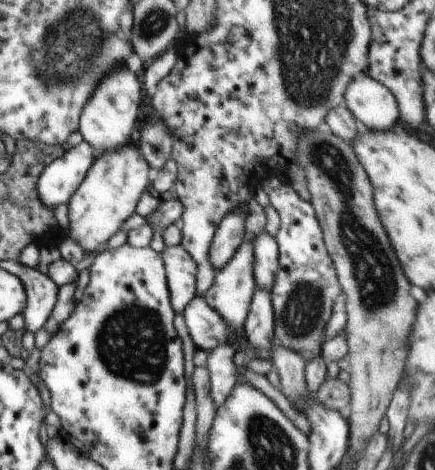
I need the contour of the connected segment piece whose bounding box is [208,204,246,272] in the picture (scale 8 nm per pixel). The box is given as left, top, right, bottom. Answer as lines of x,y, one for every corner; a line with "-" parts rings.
246,205
238,206
238,210
232,210
224,220
220,222
210,250
208,260
218,272
234,256
234,252
244,238
244,218
246,218

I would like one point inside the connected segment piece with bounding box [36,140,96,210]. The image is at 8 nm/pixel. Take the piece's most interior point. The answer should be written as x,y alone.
60,179

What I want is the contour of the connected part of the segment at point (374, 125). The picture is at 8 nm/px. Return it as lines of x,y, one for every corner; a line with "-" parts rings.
358,74
346,86
345,106
370,132
390,132
400,126
397,100
367,74

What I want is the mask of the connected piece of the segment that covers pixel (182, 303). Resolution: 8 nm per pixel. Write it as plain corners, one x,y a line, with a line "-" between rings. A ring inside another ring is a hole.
181,243
166,246
161,255
164,259
172,308
176,314
182,314
197,294
197,264

